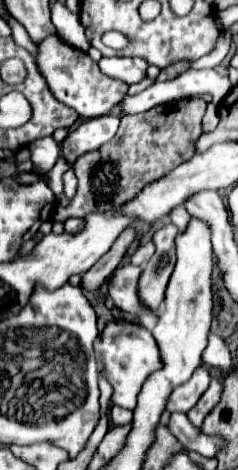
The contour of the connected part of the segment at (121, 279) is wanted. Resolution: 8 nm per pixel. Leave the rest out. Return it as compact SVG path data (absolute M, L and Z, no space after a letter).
M124 266L124 268L118 268L110 280L110 286L108 286L108 294L110 298L116 302L116 306L120 310L124 310L126 314L129 314L131 320L139 322L148 330L152 330L157 323L157 317L154 312L144 306L138 298L138 280L140 280L140 274L142 274L142 268L138 266Z

